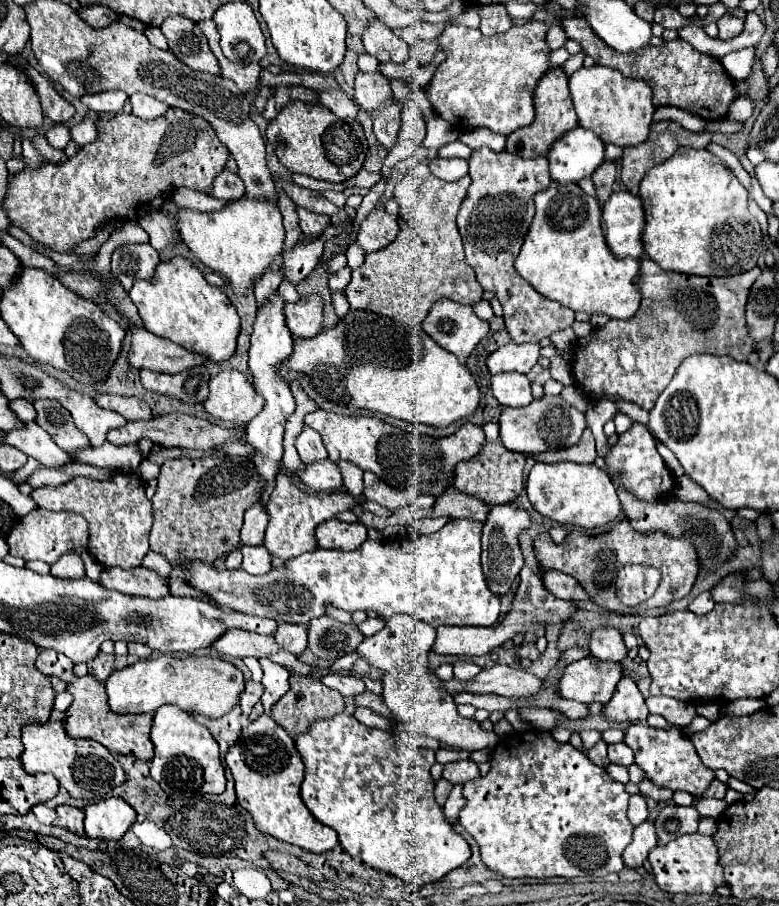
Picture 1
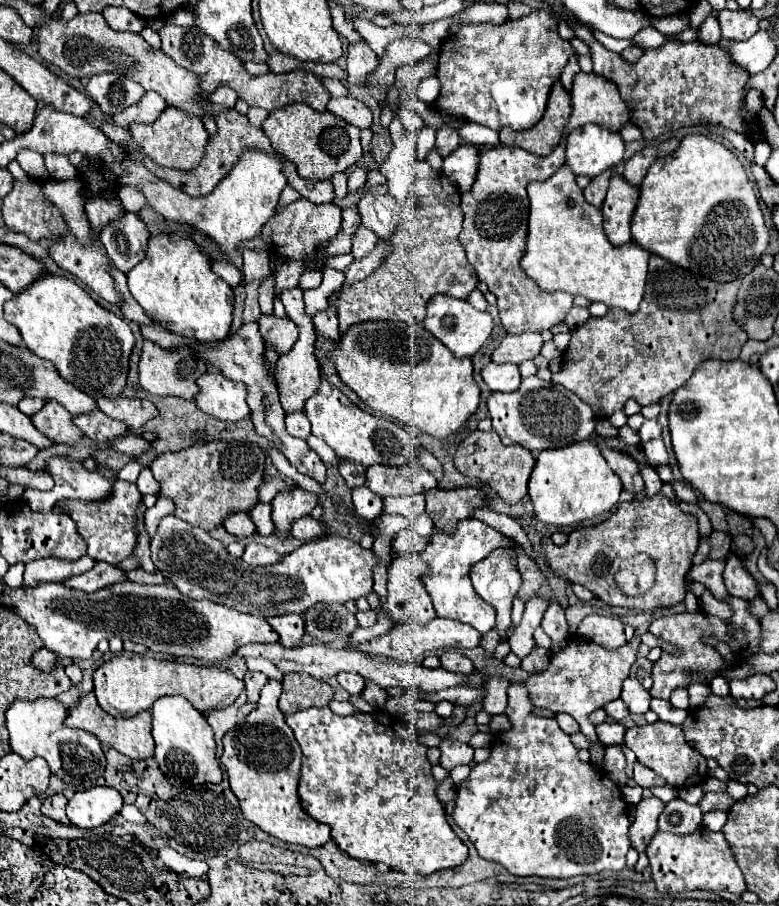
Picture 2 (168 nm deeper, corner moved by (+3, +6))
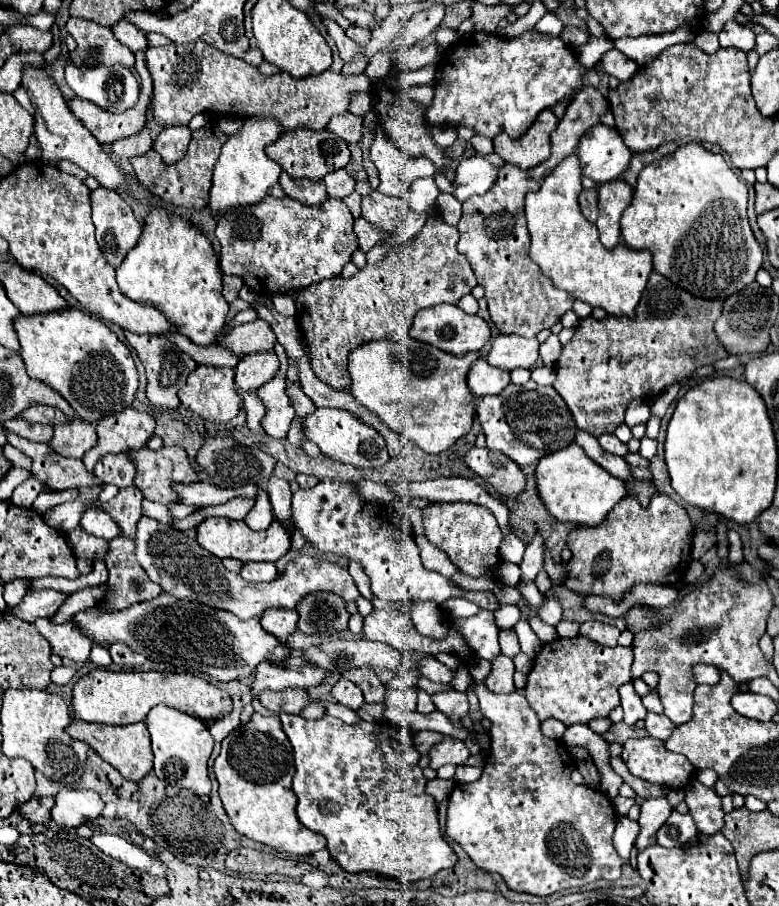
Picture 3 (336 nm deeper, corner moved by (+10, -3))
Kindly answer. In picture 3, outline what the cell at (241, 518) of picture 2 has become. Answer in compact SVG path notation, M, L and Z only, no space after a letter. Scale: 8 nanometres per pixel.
M211 517L197 527L197 543L205 547L209 553L217 555L219 559L233 557L239 561L277 561L287 553L291 537L279 523L271 523L271 527L265 531L251 531L243 521Z

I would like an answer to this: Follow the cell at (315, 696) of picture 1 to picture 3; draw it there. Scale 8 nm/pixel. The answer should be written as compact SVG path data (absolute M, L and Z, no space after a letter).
M283 689L283 691L263 691L261 695L257 695L257 699L265 709L275 711L277 715L279 713L299 715L301 709L309 705L311 695L303 689Z

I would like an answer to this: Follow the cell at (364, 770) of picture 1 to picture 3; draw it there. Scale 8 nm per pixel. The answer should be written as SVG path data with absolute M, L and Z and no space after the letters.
M281 713L279 717L295 751L297 771L293 775L293 791L299 799L297 817L307 829L321 833L327 839L331 859L345 867L345 871L375 871L403 883L411 883L433 877L437 871L449 869L457 863L455 851L441 835L435 799L425 793L427 779L419 767L421 755L401 727L385 721L359 721L347 725L329 715L317 721L307 721L289 713Z

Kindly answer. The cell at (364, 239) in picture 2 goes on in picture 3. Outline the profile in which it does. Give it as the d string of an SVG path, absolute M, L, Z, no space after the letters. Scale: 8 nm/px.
M359 217L357 221L355 221L355 231L357 231L357 237L359 237L359 247L363 249L363 251L369 251L369 249L373 249L375 247L375 243L379 245L389 233L385 233L385 231L379 231L375 225L371 225L367 219L363 219L363 217Z

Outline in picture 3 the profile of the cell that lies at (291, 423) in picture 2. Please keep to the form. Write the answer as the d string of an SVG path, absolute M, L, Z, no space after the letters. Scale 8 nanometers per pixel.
M275 375L269 383L257 389L257 397L265 405L265 415L261 419L263 431L277 439L285 439L295 415L293 407L289 405L289 397L285 395L285 379L281 375Z

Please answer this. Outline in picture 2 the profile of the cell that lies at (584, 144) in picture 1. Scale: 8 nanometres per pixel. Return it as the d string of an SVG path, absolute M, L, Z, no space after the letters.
M596 124L572 130L566 138L566 166L576 176L598 176L624 156L624 140Z

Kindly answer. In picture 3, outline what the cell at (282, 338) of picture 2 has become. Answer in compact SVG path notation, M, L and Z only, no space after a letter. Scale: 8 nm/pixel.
M259 351L247 355L235 367L235 385L241 391L257 391L263 383L271 381L279 371L279 357L275 351Z

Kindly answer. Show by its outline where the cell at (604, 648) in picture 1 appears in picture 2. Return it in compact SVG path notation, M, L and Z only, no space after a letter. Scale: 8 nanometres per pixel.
M590 614L580 622L576 634L584 640L590 640L590 642L604 646L606 650L616 650L616 648L626 644L624 624L618 618Z

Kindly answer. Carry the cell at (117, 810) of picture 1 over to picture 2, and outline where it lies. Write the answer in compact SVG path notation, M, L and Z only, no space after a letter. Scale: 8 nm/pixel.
M106 786L76 792L66 806L70 822L78 828L102 826L104 822L110 822L120 810L122 810L120 792Z

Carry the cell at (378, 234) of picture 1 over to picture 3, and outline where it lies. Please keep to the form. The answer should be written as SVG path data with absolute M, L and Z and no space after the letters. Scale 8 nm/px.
M371 191L361 201L363 217L383 231L395 231L407 213L407 201L401 197L389 197L379 191Z

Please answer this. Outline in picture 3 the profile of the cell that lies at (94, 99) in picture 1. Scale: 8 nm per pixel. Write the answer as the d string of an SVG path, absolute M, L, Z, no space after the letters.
M67 65L65 67L65 81L67 85L77 93L77 97L93 101L99 107L105 107L105 111L127 111L137 103L139 95L139 81L137 75L123 65L93 65L93 67L77 67L77 65Z

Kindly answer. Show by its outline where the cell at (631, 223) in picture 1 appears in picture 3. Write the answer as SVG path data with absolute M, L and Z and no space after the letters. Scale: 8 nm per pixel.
M615 179L613 183L601 183L597 193L599 193L599 219L595 225L601 233L603 247L613 249L621 241L619 219L631 203L633 189L623 179Z

